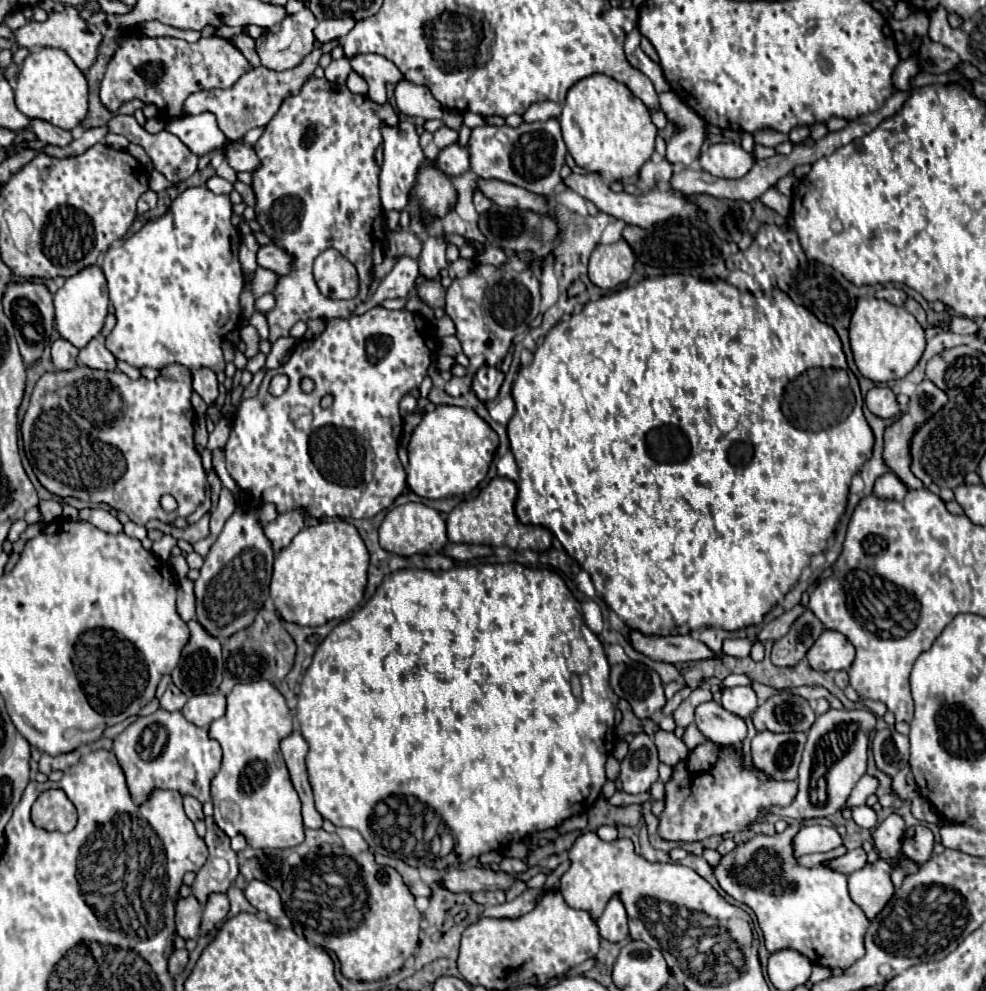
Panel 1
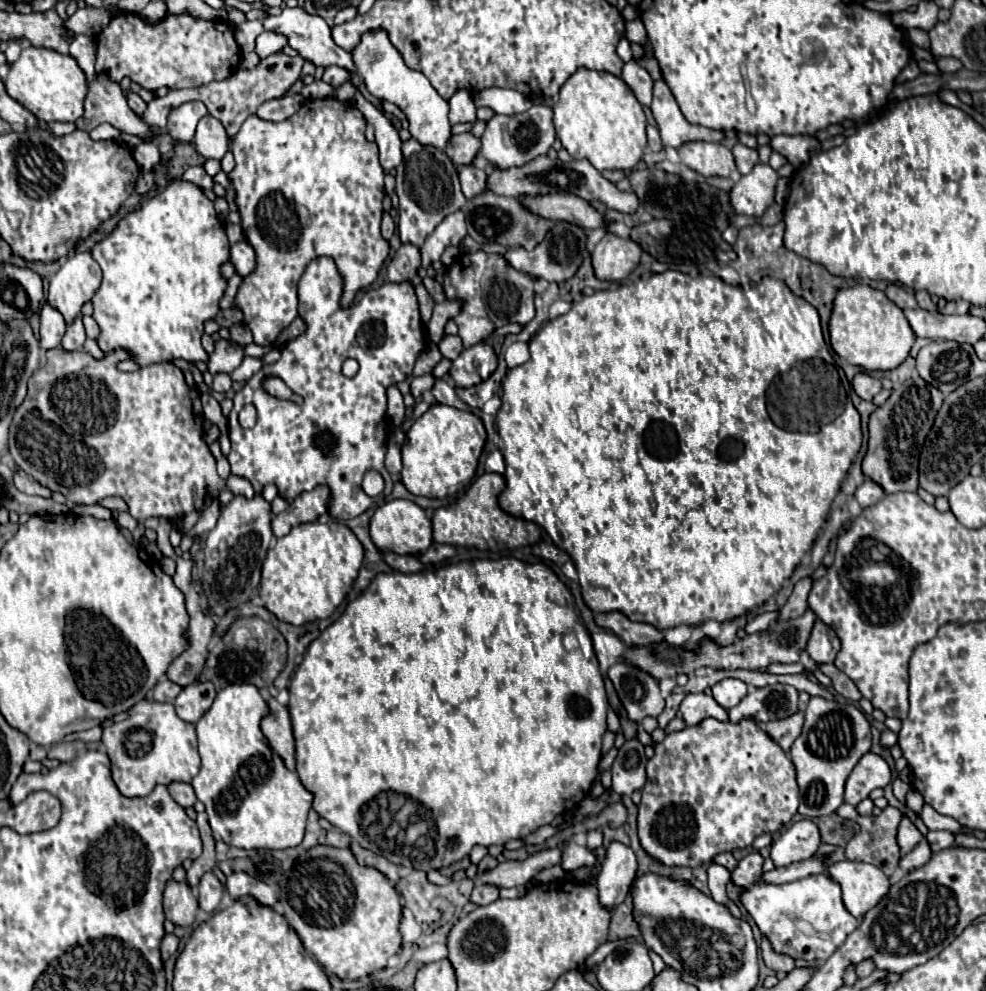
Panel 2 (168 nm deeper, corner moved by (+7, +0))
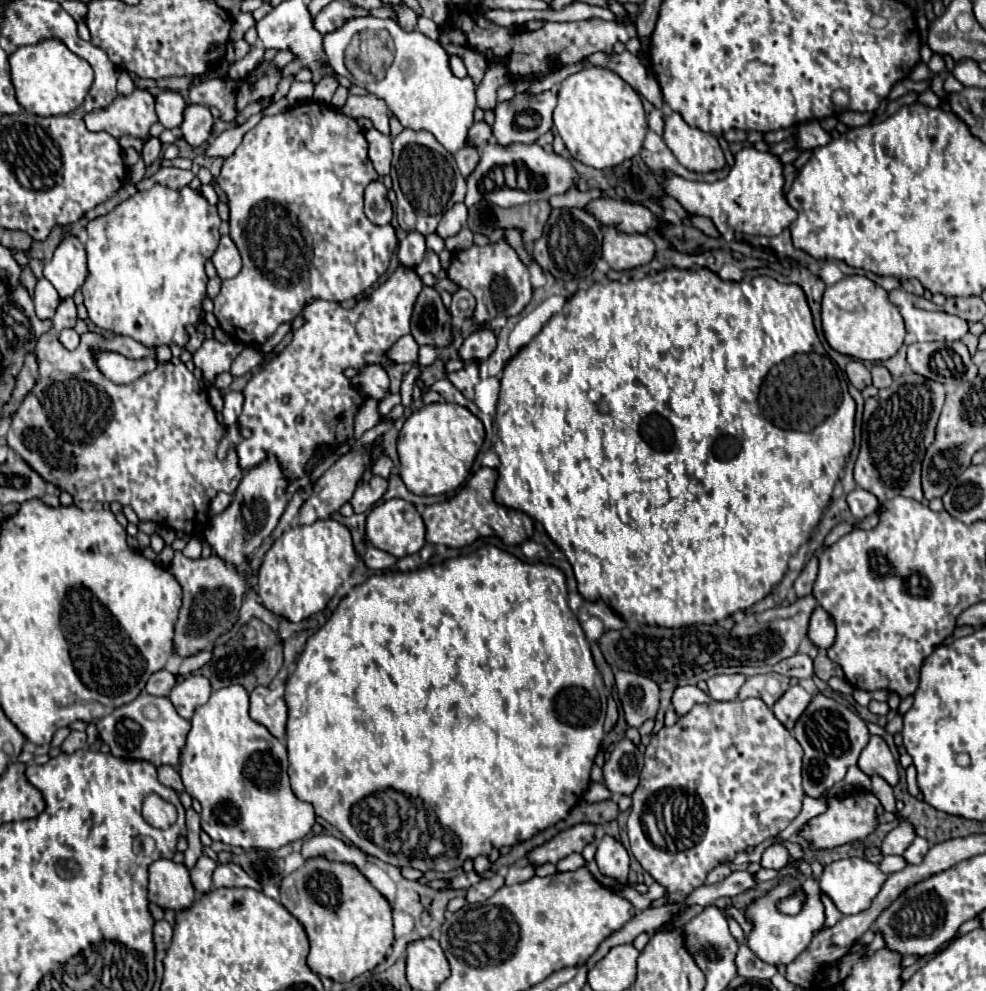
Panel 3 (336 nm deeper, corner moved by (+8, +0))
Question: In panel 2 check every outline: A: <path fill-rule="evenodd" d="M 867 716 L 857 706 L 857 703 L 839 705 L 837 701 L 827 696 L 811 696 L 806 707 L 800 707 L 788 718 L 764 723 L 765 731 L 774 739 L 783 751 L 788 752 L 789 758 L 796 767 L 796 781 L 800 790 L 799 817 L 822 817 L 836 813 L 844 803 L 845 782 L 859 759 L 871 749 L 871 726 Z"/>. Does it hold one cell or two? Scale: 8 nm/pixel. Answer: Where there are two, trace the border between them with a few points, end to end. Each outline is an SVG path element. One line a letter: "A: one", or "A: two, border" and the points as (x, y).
A: two, border (803, 708), (801, 730), (788, 748), (788, 752)

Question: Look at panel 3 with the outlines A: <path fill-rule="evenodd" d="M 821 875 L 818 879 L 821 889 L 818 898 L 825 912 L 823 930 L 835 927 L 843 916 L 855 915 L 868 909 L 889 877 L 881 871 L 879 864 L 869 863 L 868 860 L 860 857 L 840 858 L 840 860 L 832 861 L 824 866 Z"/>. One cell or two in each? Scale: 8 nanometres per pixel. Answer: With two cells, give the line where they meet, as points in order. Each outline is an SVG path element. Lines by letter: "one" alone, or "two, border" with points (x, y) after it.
A: two, border (821, 892), (833, 902), (843, 915)

